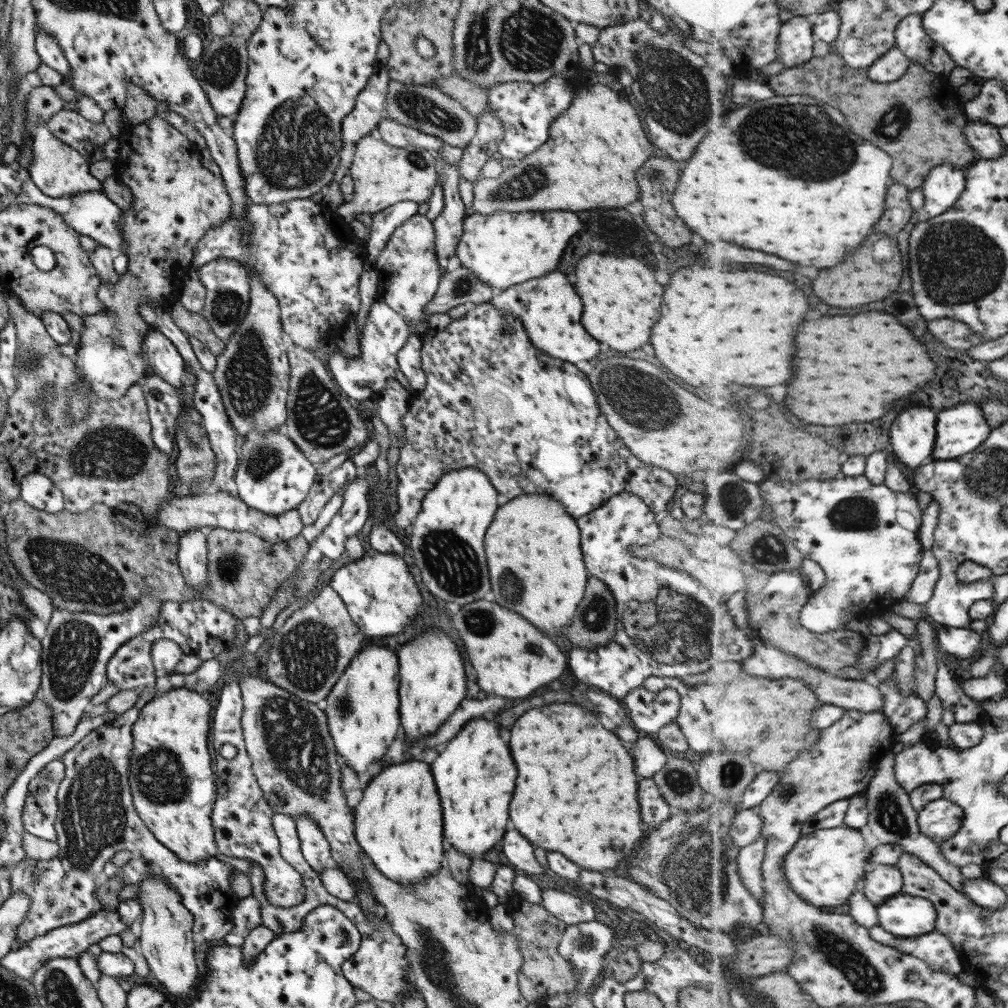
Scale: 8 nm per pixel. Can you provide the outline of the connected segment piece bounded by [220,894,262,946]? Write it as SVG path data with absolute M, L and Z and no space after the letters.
M250 894L235 901L231 910L233 926L221 939L220 943L227 946L240 946L245 940L247 933L252 928L261 925L259 902Z

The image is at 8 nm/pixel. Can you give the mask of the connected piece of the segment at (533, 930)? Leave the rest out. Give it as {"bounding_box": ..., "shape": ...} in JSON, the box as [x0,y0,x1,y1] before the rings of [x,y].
{"bounding_box":[504,898,576,998],"shape":[[[510,898],[504,908],[512,919],[512,934],[522,954],[519,970],[531,981],[538,994],[545,998],[573,990],[576,985],[574,968],[556,949],[565,925],[548,915],[540,904],[530,904],[520,898]]]}

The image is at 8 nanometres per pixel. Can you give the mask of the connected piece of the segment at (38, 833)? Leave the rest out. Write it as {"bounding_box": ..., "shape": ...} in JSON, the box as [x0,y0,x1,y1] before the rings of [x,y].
{"bounding_box":[21,756,65,841],"shape":[[[61,756],[41,766],[41,771],[29,782],[24,800],[21,826],[25,832],[43,840],[55,841],[53,821],[56,817],[56,791],[63,779],[65,766]]]}

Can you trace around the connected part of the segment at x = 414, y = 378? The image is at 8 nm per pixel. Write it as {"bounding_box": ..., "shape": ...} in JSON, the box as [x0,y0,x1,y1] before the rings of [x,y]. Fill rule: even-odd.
{"bounding_box":[396,335,425,398],"shape":[[[418,335],[408,336],[396,355],[398,370],[406,378],[409,388],[413,390],[412,393],[409,393],[411,398],[415,397],[425,384],[424,372],[420,368],[421,343]]]}

